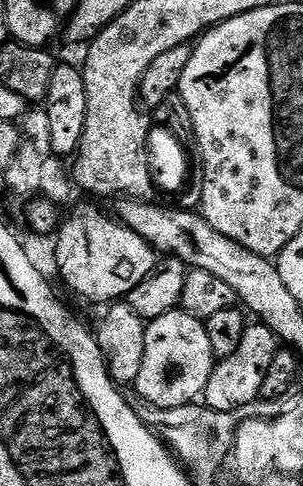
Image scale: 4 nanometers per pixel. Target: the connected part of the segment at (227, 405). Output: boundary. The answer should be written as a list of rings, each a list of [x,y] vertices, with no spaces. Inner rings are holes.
[[[258,322],[248,323],[238,349],[233,354],[229,354],[229,358],[216,363],[213,374],[203,391],[202,403],[215,412],[231,412],[260,399],[265,378],[280,347],[280,340],[273,334],[273,330],[269,330],[269,326]]]

